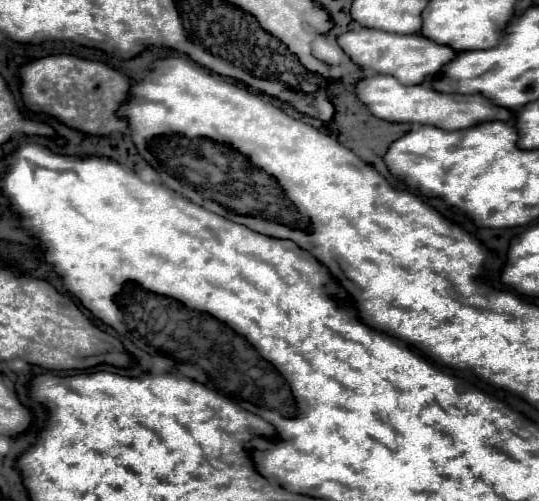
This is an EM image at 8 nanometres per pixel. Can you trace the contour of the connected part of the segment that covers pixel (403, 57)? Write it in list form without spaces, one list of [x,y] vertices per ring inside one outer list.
[[[358,28],[340,34],[338,44],[364,70],[390,74],[396,80],[402,80],[402,84],[426,82],[430,76],[434,76],[434,72],[438,72],[438,68],[442,68],[442,64],[446,64],[446,60],[454,60],[456,56],[452,48],[446,48],[444,44],[434,44],[432,40],[426,40],[424,36],[418,34],[404,36],[404,34],[390,34],[382,30],[370,30],[370,28]]]

